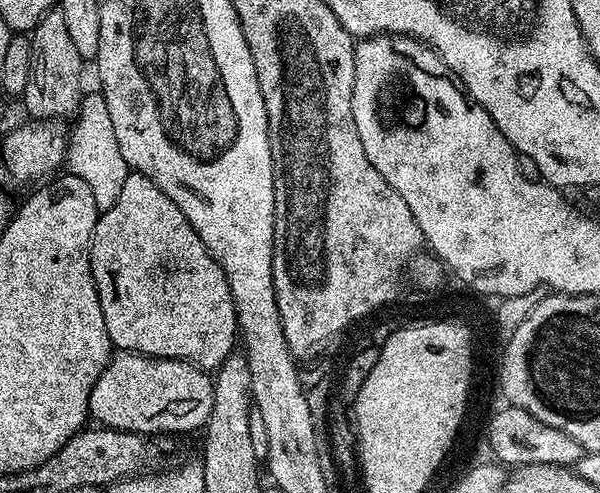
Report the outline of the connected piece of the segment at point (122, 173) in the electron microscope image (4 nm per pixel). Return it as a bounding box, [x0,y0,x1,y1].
[66,92,128,207]

